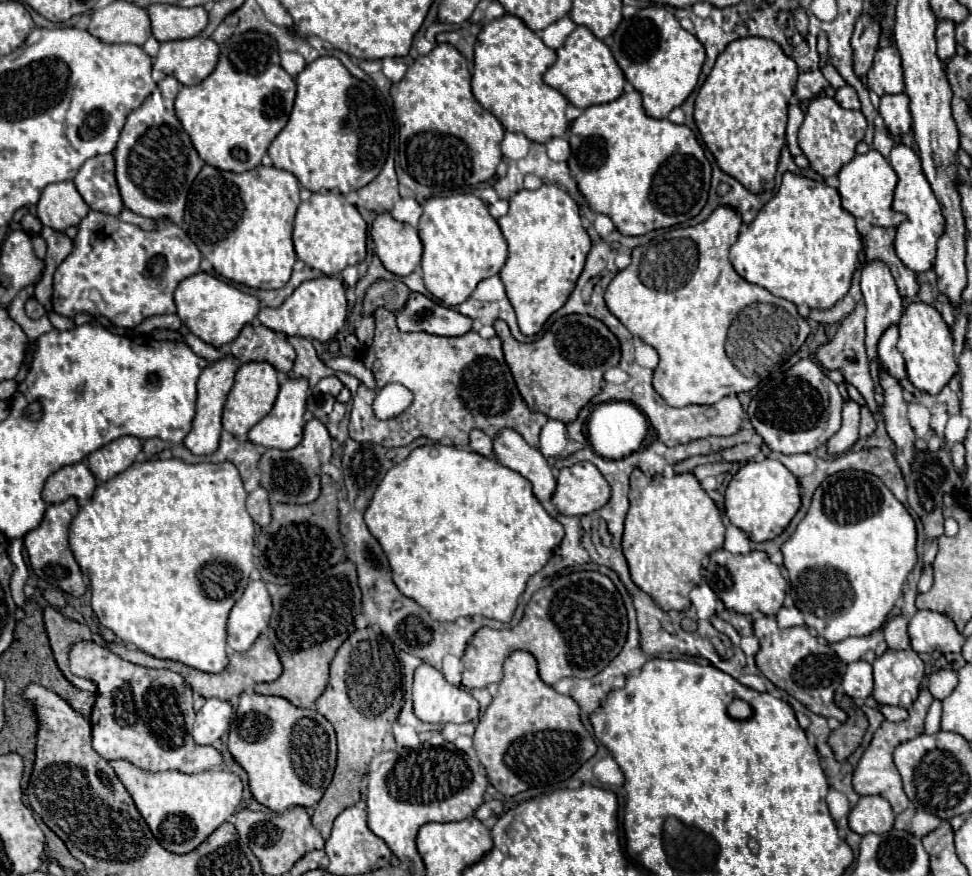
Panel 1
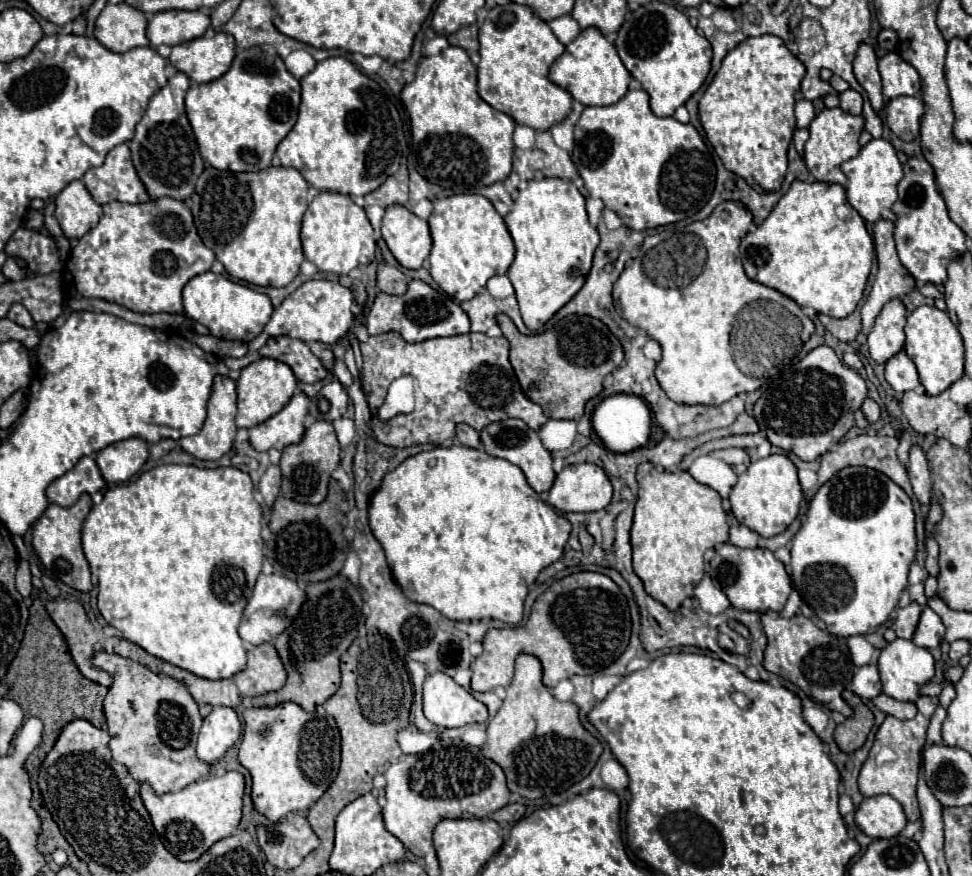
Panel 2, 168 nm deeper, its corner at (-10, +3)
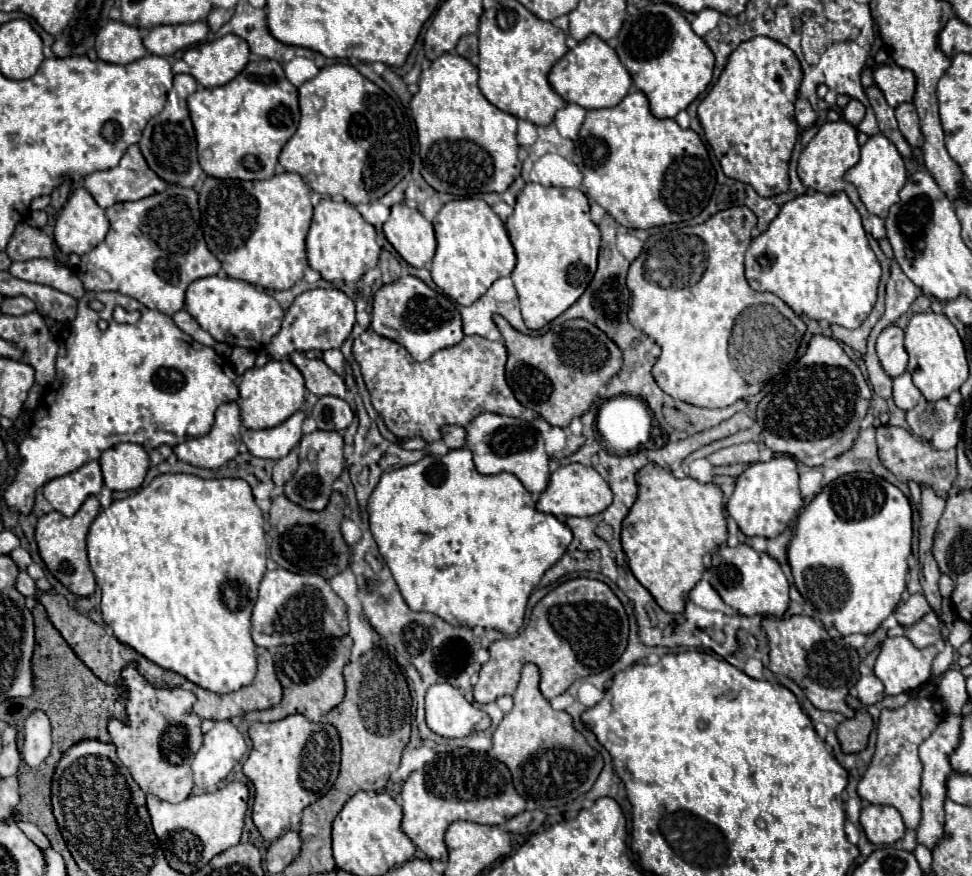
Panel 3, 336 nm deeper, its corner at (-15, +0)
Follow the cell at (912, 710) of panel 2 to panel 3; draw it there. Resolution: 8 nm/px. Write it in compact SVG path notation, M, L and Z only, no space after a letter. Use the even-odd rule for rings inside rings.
M900 693L900 695L896 695L896 697L884 697L882 701L880 701L880 707L886 707L886 709L898 709L898 707L902 707L906 701L908 701L910 697L906 695L906 693Z

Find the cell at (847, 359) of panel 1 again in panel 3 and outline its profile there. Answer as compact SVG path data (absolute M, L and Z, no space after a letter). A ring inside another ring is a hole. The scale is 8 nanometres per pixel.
M836 121L836 123L826 123L820 127L820 131L816 133L816 137L806 145L806 149L802 151L800 159L798 159L798 177L800 181L812 189L812 191L820 191L820 193L836 193L836 191L844 191L850 201L854 203L854 207L858 209L858 213L862 215L862 225L866 229L866 233L870 233L874 239L882 239L886 237L886 229L884 229L884 221L876 215L870 215L860 197L858 197L858 191L854 185L850 185L848 181L844 181L844 173L854 167L860 159L860 145L856 141L856 129L846 123L846 121Z

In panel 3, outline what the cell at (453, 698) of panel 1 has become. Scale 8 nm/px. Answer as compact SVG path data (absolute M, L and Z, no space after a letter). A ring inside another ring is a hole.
M432 685L426 693L426 725L440 737L466 737L474 731L486 731L490 717L470 705L464 695L448 685Z

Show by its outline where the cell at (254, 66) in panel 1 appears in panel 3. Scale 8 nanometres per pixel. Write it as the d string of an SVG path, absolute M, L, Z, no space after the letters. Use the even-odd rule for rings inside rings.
M250 61L230 83L214 89L200 87L188 97L196 131L198 163L216 179L268 179L274 175L284 143L296 133L300 121L298 89L286 79L278 61Z

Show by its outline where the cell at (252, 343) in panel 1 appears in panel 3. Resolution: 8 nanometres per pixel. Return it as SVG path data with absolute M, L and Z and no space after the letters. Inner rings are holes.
M292 353L292 363L300 369L306 379L306 389L318 397L334 395L346 399L346 385L340 375L336 375L322 359L308 359L304 353Z

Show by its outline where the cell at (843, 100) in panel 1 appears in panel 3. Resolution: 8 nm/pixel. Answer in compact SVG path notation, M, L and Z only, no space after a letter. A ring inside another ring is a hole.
M850 99L850 103L848 103L846 109L844 109L844 119L846 119L850 125L858 127L858 123L864 119L864 105L862 105L860 101L856 101L856 99Z

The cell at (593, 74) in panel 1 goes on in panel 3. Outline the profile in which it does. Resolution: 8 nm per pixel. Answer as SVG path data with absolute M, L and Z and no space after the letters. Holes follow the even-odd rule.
M590 35L574 49L570 49L550 69L548 83L568 103L576 103L584 109L602 109L602 107L616 107L626 97L632 79L630 73L620 63L620 59L616 57L616 51L608 47L600 37Z

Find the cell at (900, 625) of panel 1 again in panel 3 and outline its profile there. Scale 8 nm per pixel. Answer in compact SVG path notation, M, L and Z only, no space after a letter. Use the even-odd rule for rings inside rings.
M916 593L916 595L910 595L910 599L906 603L898 605L894 615L902 627L908 627L908 625L914 625L916 621L920 621L928 611L930 611L930 605L928 605L926 597Z

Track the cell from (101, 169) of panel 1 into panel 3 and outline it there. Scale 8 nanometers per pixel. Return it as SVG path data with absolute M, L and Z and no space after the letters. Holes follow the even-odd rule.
M130 145L128 151L124 153L124 157L120 159L120 163L114 169L108 171L94 171L90 175L84 177L84 187L90 191L90 195L94 197L94 201L100 207L112 207L118 201L138 201L144 199L148 195L160 193L168 187L168 183L160 177L156 177L156 173L152 173L152 169L148 169L148 163L144 161L140 147L138 145Z

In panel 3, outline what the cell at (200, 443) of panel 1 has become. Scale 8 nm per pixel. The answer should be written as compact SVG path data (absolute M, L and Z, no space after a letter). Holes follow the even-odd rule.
M224 403L216 409L216 421L210 433L176 445L174 453L190 465L218 469L238 455L240 443L240 409L236 403Z

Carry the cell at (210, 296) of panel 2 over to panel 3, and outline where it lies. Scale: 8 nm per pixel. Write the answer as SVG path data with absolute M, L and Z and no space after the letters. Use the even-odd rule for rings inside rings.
M218 275L192 281L186 289L184 309L218 343L226 343L230 347L246 347L256 353L266 349L268 341L280 331L280 323L284 317L284 311L280 309L278 301L270 297L266 291L258 289L248 281Z

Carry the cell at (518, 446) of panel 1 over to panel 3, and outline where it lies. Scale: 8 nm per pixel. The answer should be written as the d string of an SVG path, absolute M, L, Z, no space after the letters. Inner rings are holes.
M484 411L476 415L466 427L466 447L474 455L474 465L482 475L496 475L496 473L512 473L516 475L522 485L536 497L548 485L548 453L544 449L544 441L540 431L534 429L532 423L524 419L514 419L498 413Z

